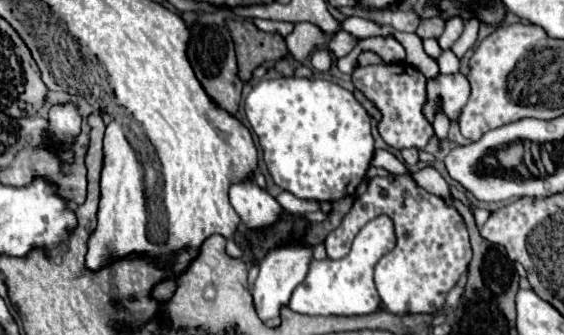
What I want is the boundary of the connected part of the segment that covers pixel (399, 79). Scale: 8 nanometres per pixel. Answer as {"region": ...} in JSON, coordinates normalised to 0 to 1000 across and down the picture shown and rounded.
{"region":[[[693,188],[693,194],[654,194],[654,200],[633,200],[626,212],[626,254],[672,325],[676,361],[668,373],[672,403],[679,421],[700,445],[736,439],[750,445],[768,409],[764,367],[746,343],[746,319],[754,307],[754,224],[743,218],[725,188]]]}

